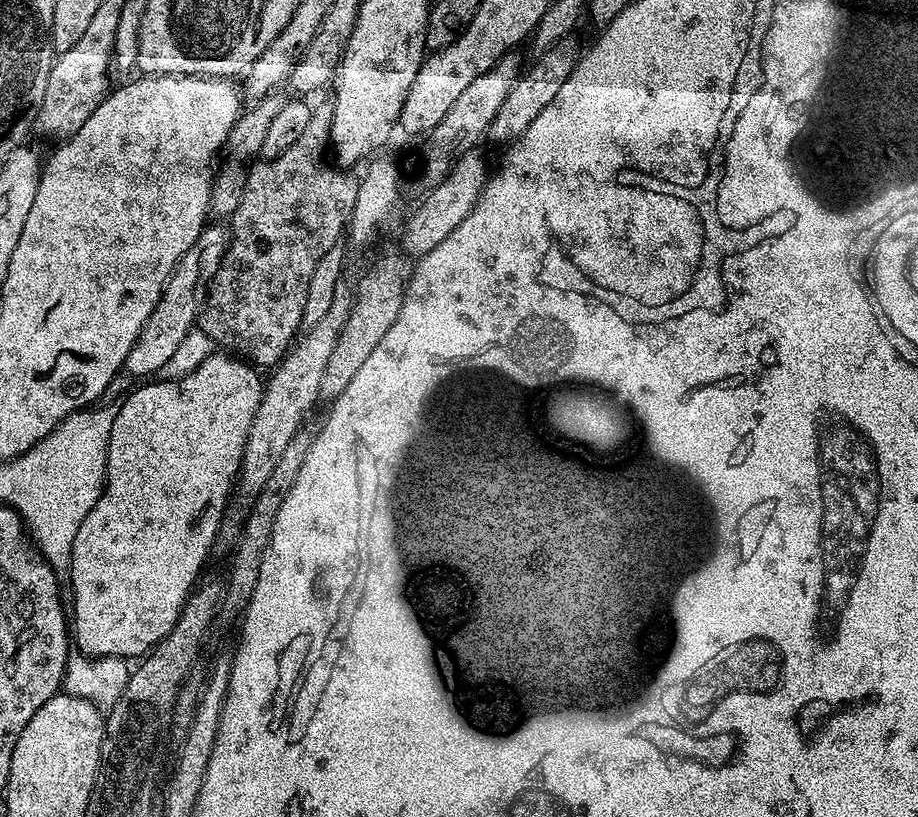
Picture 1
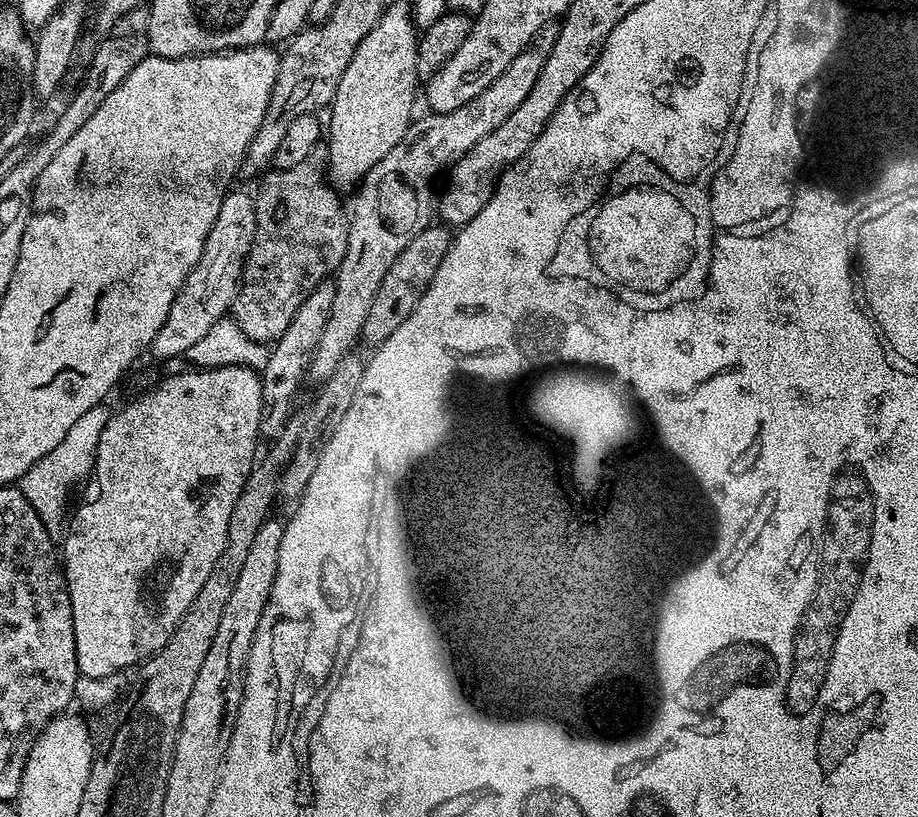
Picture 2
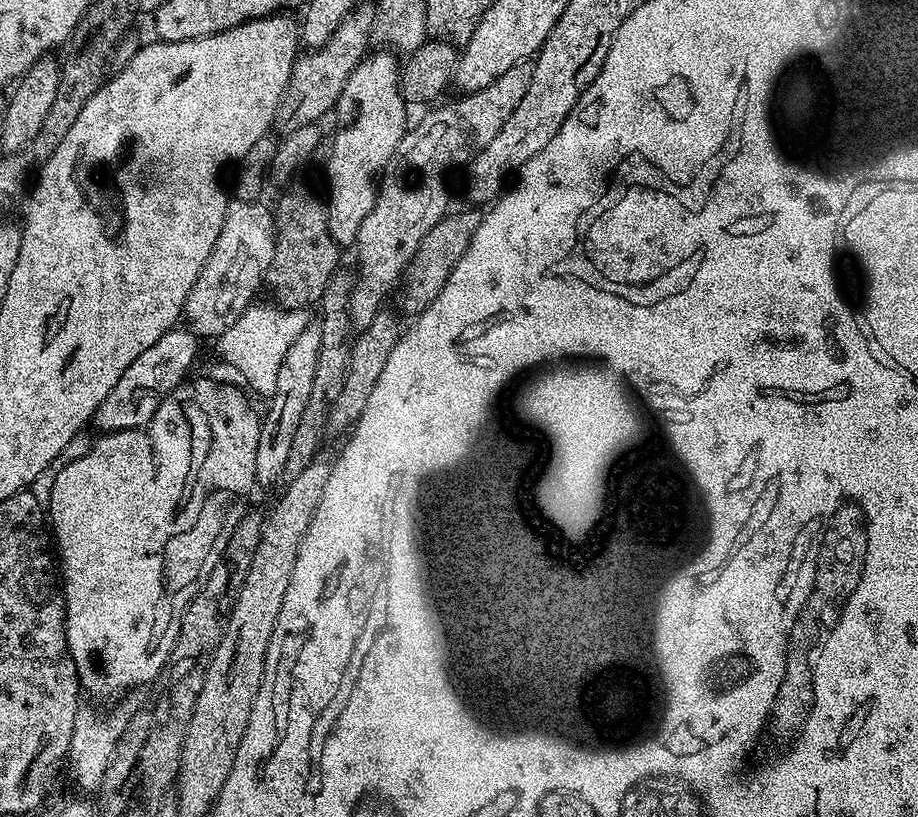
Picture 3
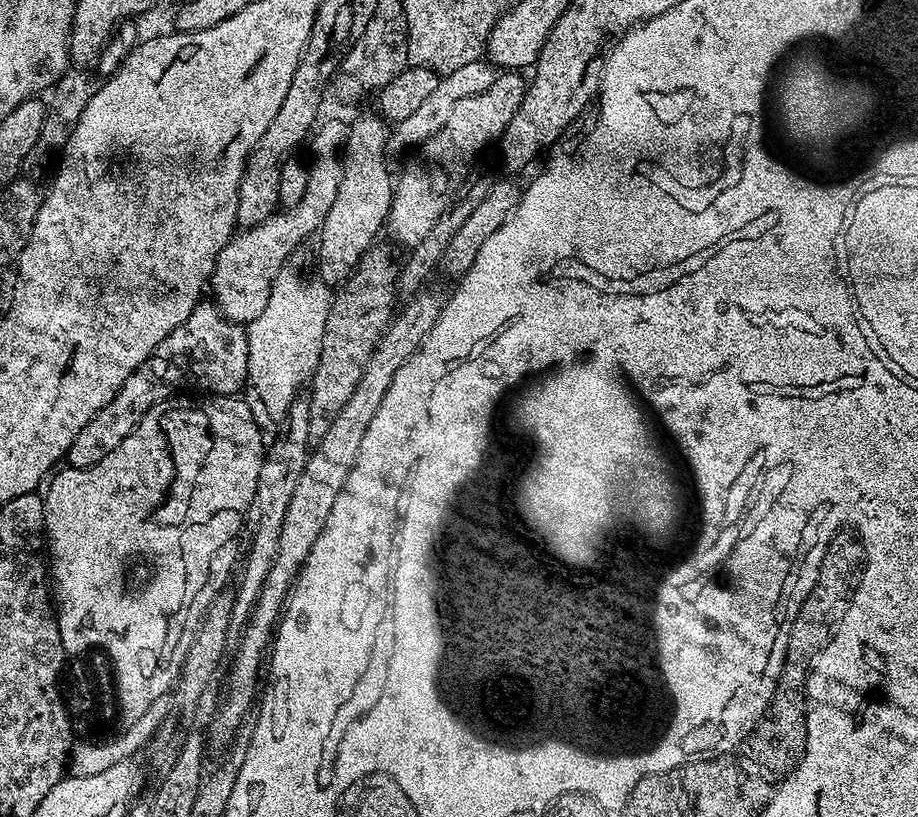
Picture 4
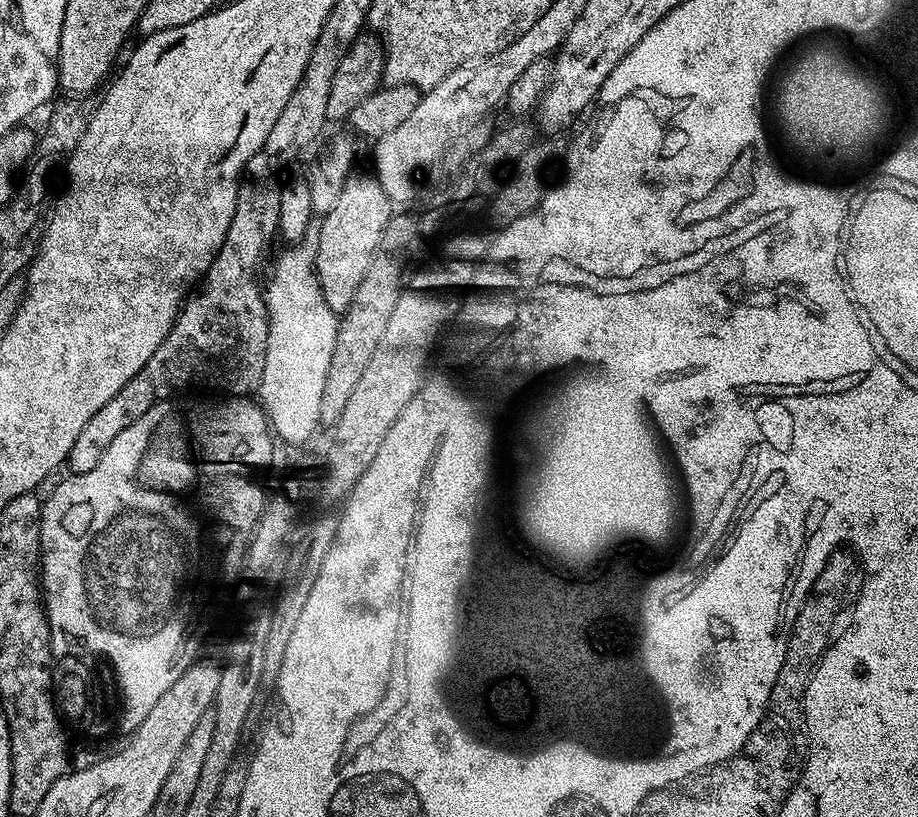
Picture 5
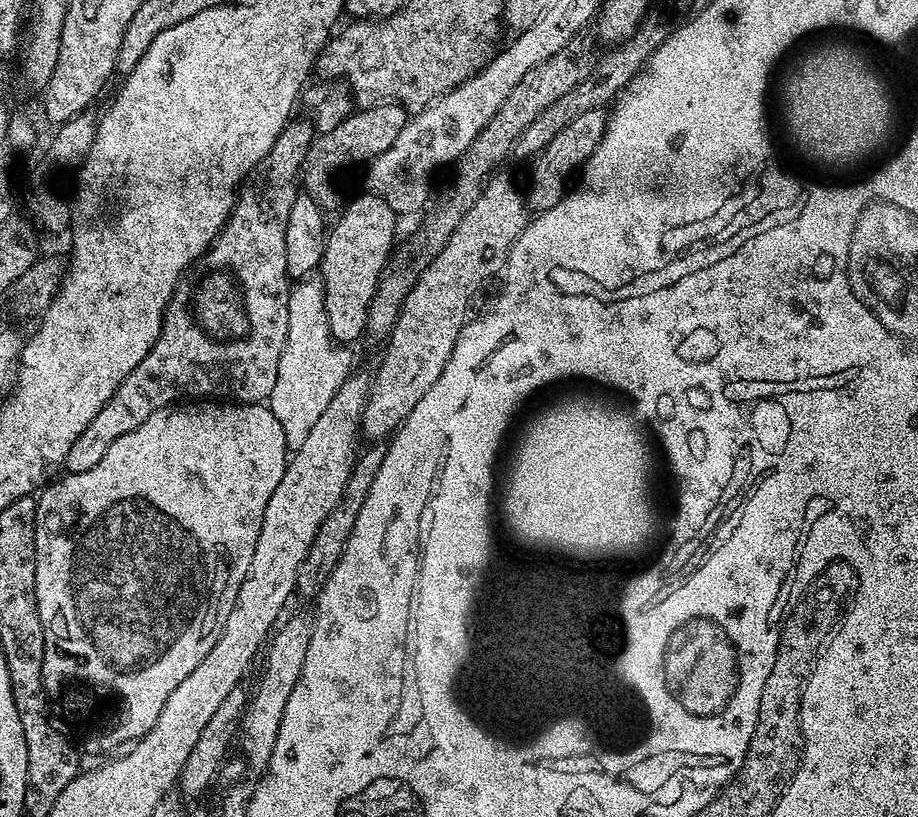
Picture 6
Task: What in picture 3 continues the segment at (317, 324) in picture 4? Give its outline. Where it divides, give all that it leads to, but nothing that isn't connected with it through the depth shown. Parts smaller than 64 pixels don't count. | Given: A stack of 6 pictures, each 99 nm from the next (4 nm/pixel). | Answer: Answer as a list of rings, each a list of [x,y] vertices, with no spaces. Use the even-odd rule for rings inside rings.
[[[249,306],[226,330],[218,337],[220,356],[257,392],[264,398],[271,398],[274,386],[278,382],[278,368],[282,366],[282,358],[286,358],[286,350],[290,350],[298,334],[306,330],[310,323],[309,313],[304,310],[293,310],[271,306],[272,308],[256,308]]]

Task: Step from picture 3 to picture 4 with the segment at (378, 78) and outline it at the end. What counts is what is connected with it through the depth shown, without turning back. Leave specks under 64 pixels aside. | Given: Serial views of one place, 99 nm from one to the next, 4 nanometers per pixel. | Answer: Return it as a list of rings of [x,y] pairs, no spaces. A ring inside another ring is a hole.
[[[375,111],[360,116],[351,121],[348,130],[348,141],[344,147],[344,169],[342,182],[338,186],[338,194],[334,197],[334,206],[330,206],[330,214],[320,224],[318,239],[320,239],[320,272],[319,279],[329,286],[339,286],[351,276],[358,266],[362,254],[377,243],[376,236],[388,223],[388,211],[392,205],[392,189],[394,176],[388,173],[388,156],[390,152],[390,124]]]

